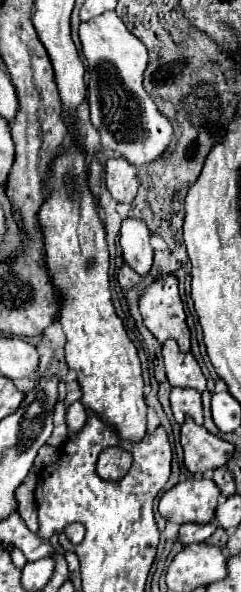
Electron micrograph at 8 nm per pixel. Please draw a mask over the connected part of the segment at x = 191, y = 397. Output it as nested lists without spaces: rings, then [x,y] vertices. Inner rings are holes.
[[[172,387],[172,391],[170,391],[170,403],[172,403],[174,419],[178,423],[182,423],[186,415],[190,415],[198,425],[202,425],[202,399],[200,399],[198,391]]]

